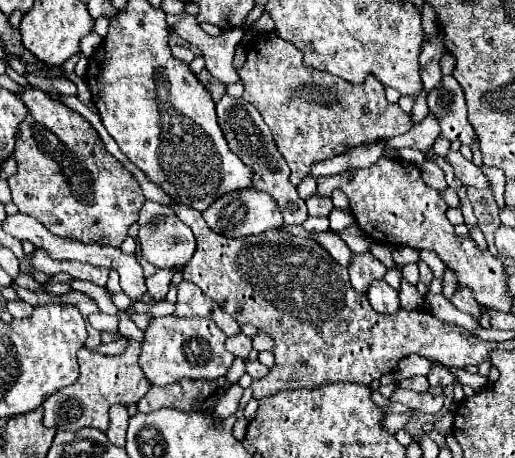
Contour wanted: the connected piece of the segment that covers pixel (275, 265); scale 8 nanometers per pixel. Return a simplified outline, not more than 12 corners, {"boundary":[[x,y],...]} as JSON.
{"boundary":[[284,228],[198,244],[182,278],[274,340],[256,400],[368,386],[410,354],[478,366],[492,342],[424,308],[378,314]]}

